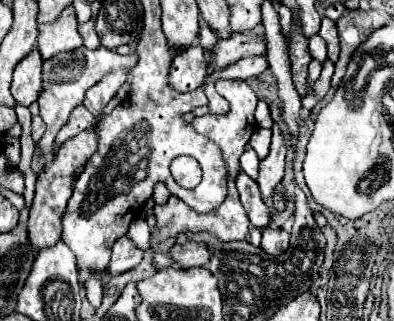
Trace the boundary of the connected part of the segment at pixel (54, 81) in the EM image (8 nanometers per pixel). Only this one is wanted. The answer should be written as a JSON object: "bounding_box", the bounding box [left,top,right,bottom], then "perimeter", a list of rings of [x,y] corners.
{"bounding_box":[39,35,141,157],"perimeter":[[[137,35],[129,47],[129,55],[120,55],[116,50],[105,49],[105,47],[99,47],[95,51],[89,51],[87,47],[79,47],[75,51],[67,51],[67,53],[59,53],[55,57],[51,57],[49,61],[43,61],[43,91],[39,95],[39,111],[41,111],[41,117],[43,121],[47,123],[47,131],[43,135],[43,139],[39,141],[39,147],[41,147],[41,153],[45,157],[51,155],[51,149],[53,149],[53,141],[55,141],[55,135],[57,131],[63,127],[63,123],[69,119],[69,113],[83,103],[83,97],[85,97],[85,91],[91,89],[95,83],[99,83],[107,73],[111,71],[117,71],[117,69],[133,69],[137,65],[137,45],[139,45],[139,39],[141,35]]]}

